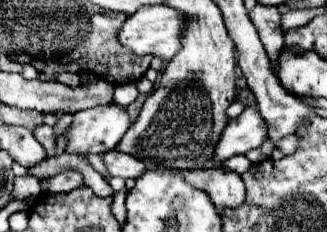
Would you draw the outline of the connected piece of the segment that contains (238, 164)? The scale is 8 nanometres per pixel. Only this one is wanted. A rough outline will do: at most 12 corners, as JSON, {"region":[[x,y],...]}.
{"region":[[232,156],[222,168],[244,172],[252,166],[246,156]]}

